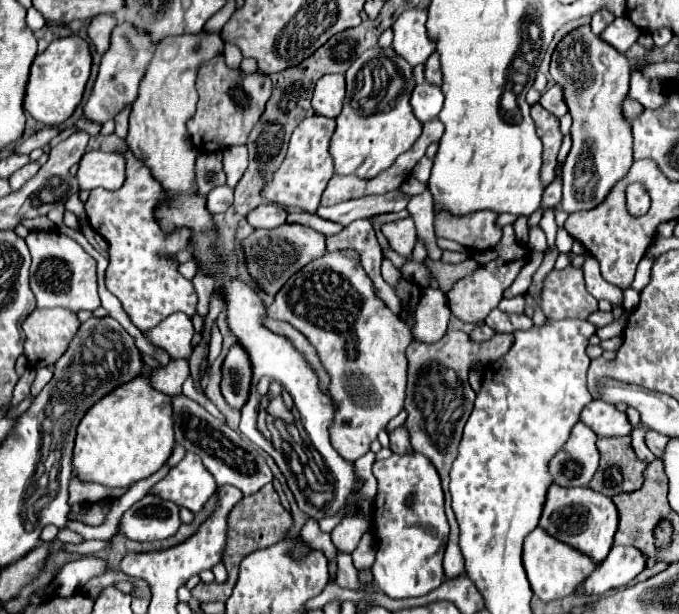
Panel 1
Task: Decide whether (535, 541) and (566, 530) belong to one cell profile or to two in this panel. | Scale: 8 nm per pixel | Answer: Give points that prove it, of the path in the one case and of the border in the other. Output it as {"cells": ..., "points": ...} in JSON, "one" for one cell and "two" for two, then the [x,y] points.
{"cells":"two","points":[[539,526],[545,529],[549,535],[559,539],[559,541],[571,545],[571,547],[594,559]]}

